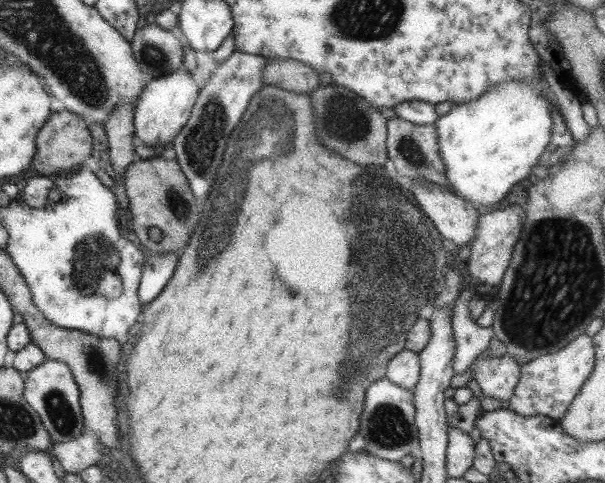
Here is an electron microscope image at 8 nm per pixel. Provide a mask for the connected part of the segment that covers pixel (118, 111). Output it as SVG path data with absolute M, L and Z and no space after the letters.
M122 102L103 121L107 137L109 164L123 181L123 172L132 162L133 145L133 109L134 104Z

